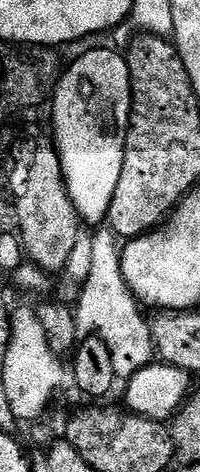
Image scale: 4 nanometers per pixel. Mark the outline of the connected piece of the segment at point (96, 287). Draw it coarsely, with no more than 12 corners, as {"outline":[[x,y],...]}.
{"outline":[[99,227],[76,324],[99,336],[125,382],[155,363],[122,280],[119,237]]}

